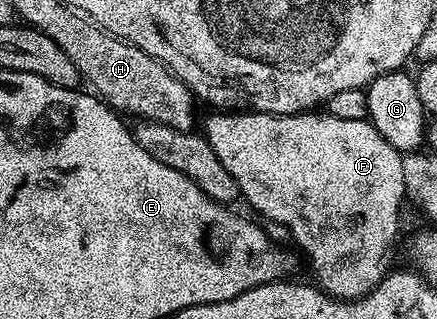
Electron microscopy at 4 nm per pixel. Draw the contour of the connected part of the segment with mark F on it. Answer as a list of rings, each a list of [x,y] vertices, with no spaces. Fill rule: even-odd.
[[[214,111],[206,121],[204,136],[206,142],[216,151],[216,159],[224,163],[224,168],[232,179],[236,179],[241,200],[247,201],[256,212],[262,217],[267,217],[270,221],[275,221],[278,225],[286,225],[290,232],[290,237],[302,248],[304,256],[310,260],[310,269],[314,272],[313,280],[317,288],[327,293],[330,297],[337,297],[339,300],[354,301],[357,297],[365,297],[382,282],[387,276],[390,248],[394,245],[394,240],[398,237],[398,212],[402,209],[402,201],[406,197],[404,187],[404,163],[403,154],[399,153],[369,119],[336,119],[331,113],[325,111],[311,111],[309,113],[293,113],[292,115],[272,115],[271,113],[256,113],[253,111]]]

